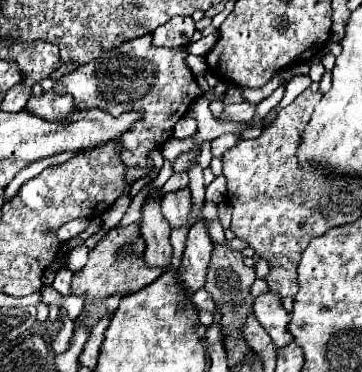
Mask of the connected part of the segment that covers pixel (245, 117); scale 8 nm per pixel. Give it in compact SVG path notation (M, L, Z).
M251 102L231 104L231 106L225 106L225 116L233 122L249 122L255 116L255 108L257 104L251 104Z

